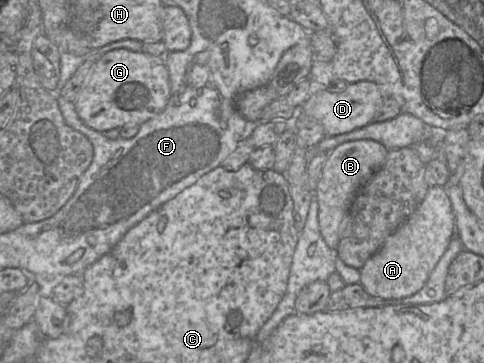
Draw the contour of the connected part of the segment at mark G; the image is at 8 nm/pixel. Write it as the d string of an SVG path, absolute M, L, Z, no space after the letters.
M115 49L92 66L75 99L80 120L98 132L140 126L165 109L170 97L169 72L165 63L143 52Z

